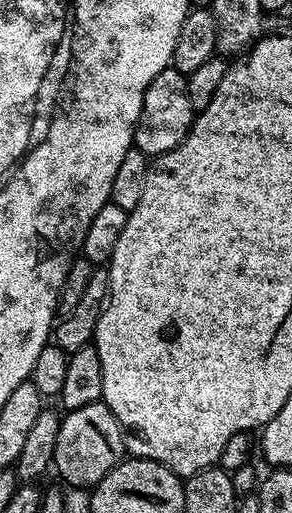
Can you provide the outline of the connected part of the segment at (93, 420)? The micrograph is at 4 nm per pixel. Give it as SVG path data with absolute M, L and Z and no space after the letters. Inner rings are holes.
M104 402L66 411L59 426L52 467L57 468L66 485L92 489L126 455L124 435L120 422Z

